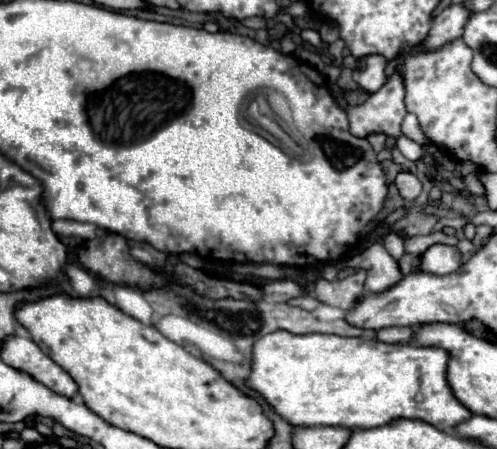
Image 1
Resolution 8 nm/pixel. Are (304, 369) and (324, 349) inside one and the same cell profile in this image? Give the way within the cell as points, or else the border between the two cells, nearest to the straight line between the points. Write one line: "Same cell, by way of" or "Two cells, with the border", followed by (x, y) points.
Same cell, by way of (312, 360)

